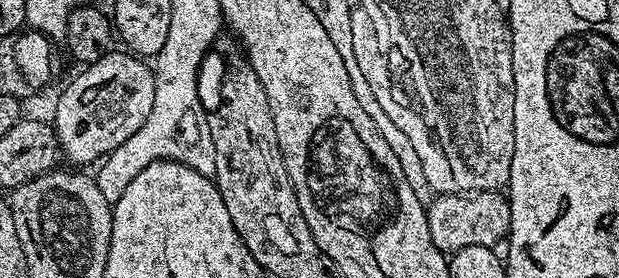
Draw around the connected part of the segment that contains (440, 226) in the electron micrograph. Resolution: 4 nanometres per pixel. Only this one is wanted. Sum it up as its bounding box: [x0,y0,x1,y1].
[425,190,511,256]

